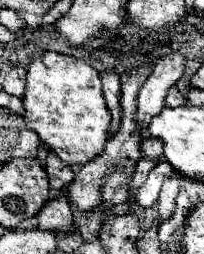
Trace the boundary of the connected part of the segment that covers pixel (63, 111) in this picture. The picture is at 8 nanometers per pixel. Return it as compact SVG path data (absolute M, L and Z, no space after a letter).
M44 52L34 56L26 72L24 122L30 130L36 130L40 140L66 164L84 166L98 156L108 140L110 112L102 96L100 74L74 56Z

